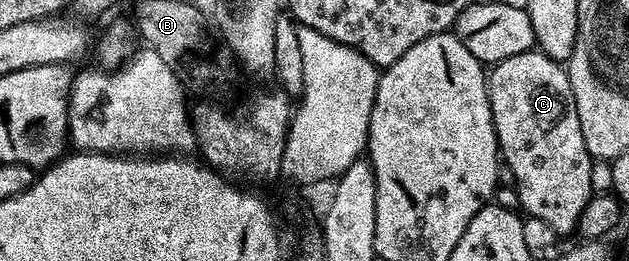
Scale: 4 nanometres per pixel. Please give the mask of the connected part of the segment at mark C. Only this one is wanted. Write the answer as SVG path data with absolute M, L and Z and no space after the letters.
M534 48L496 63L488 71L487 85L499 154L504 165L506 162L513 173L511 182L517 189L521 201L520 209L528 217L538 217L549 224L558 236L572 235L577 228L579 212L583 212L583 208L594 195L591 188L594 159L587 152L587 144L583 144L583 132L579 128L579 112L575 108L568 69L562 63L542 54L540 49Z

